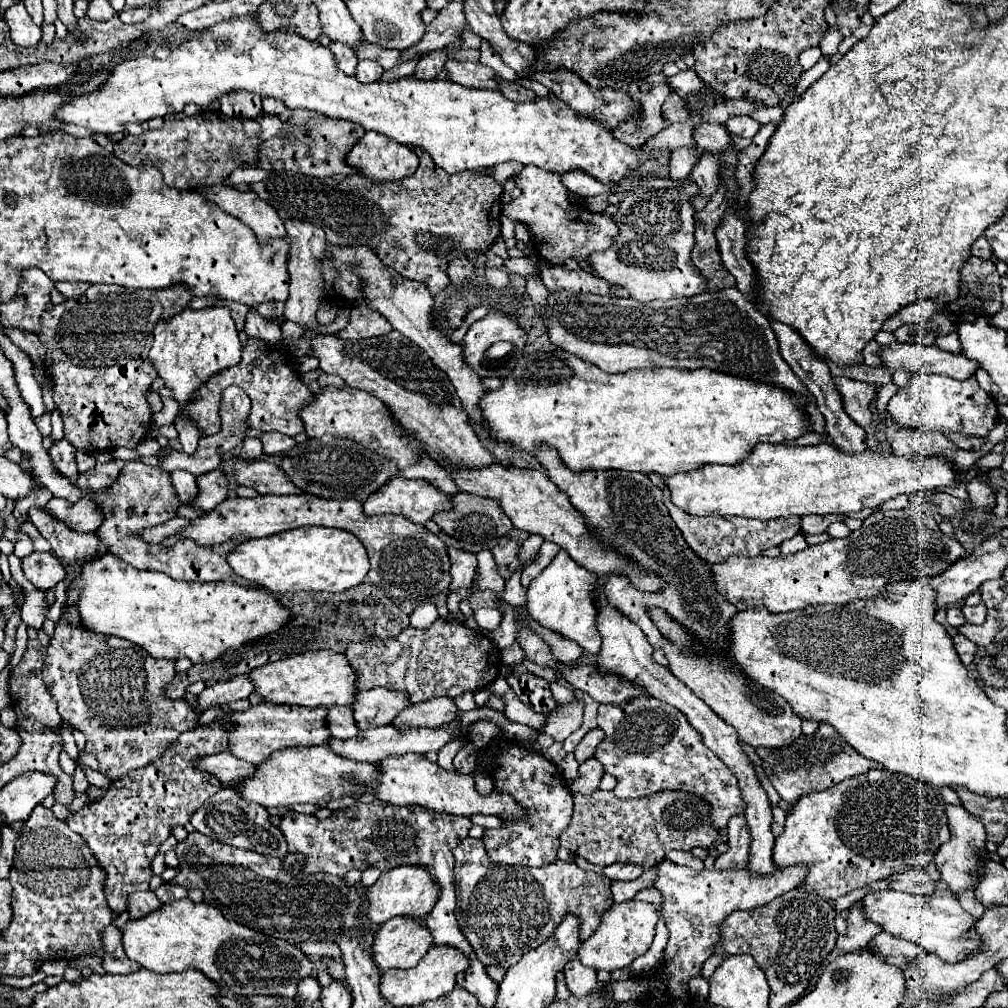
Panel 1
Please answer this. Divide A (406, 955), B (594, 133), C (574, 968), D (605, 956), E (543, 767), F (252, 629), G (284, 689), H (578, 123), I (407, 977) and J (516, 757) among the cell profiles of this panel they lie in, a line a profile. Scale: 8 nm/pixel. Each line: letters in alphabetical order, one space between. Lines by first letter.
A
B H
C
D
E J
F
G
I

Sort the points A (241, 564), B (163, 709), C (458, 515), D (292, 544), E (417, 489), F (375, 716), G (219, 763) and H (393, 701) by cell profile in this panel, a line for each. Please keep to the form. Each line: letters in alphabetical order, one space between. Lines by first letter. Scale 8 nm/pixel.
A D
B
C
E
F H
G

